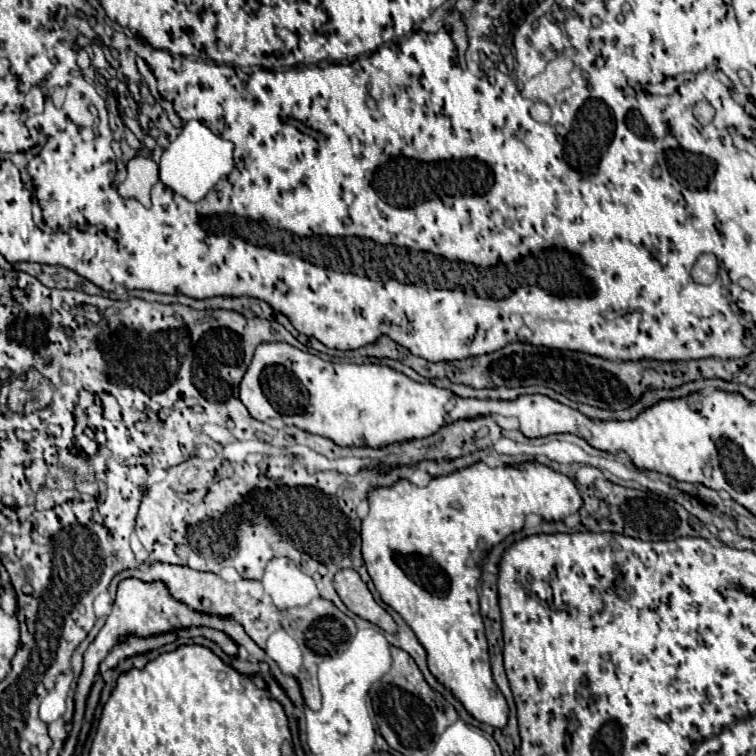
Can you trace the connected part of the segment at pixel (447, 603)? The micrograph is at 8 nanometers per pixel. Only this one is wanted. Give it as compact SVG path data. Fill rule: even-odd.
M478 462L470 468L464 468L464 470L456 470L448 476L440 476L440 478L432 478L430 484L426 488L418 488L414 484L410 484L408 480L400 480L398 484L394 484L394 488L376 488L374 492L370 492L370 512L368 516L362 520L362 556L364 556L364 562L366 562L366 568L368 568L368 574L382 598L384 604L392 606L402 618L404 622L412 628L412 632L416 634L418 642L424 646L426 650L426 656L428 656L428 668L430 672L434 674L434 678L444 684L456 700L462 702L462 706L468 710L470 716L474 716L478 722L486 722L494 728L504 728L506 722L508 722L508 704L506 704L506 698L502 696L502 692L498 690L498 686L494 684L494 678L492 678L492 670L490 670L490 656L488 656L488 642L486 642L486 636L484 636L484 624L482 624L482 616L480 616L480 608L478 608L478 588L480 588L480 578L482 578L482 558L474 560L474 556L478 554L480 550L480 540L484 538L484 560L490 552L492 546L500 544L506 536L518 532L522 526L524 526L524 520L528 514L538 514L542 520L546 522L560 522L564 520L566 516L570 514L576 514L582 506L582 498L578 494L578 488L574 484L574 480L570 480L568 476L560 474L560 472L554 472L542 464L536 464L536 462L522 462L522 464L516 464L516 466L498 466L498 468L488 468L484 462Z

